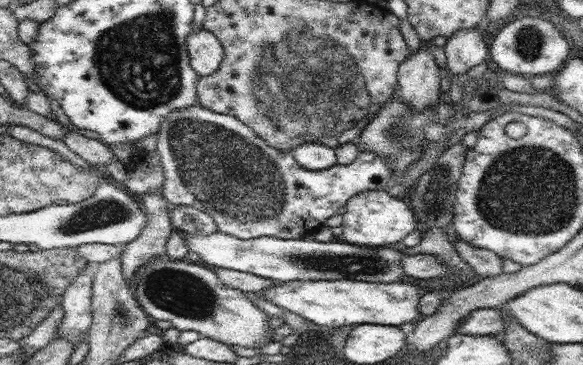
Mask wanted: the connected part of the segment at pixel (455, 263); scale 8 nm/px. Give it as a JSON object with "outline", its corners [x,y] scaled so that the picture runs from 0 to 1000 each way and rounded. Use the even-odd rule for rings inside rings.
{"outline":[[[724,625],[724,668],[714,674],[714,679],[696,679],[690,663],[679,663],[679,668],[666,668],[662,679],[672,679],[686,696],[696,696],[696,701],[707,701],[707,696],[744,696],[748,707],[755,707],[758,718],[765,718],[765,729],[772,729],[772,745],[779,762],[789,762],[792,773],[816,773],[816,740],[806,734],[789,701],[786,690],[779,685],[779,674],[768,663],[765,652],[765,636],[758,636],[755,625],[744,630],[744,625]]]}

